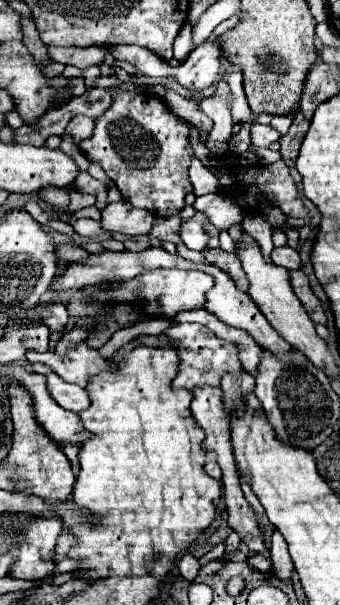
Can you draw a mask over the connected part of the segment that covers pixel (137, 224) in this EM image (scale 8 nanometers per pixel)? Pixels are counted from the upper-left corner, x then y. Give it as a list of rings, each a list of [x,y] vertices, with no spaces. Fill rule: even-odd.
[[[126,201],[108,203],[108,207],[102,211],[102,229],[124,233],[130,237],[148,235],[152,229],[152,213],[144,209],[136,209]]]

